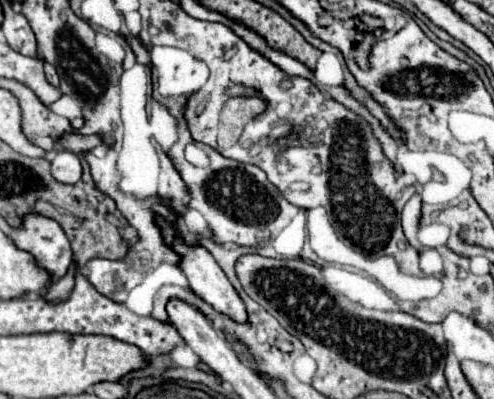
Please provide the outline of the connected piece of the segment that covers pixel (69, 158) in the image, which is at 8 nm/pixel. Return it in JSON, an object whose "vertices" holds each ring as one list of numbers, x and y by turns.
{"vertices":[[59,152,51,162,51,174,63,184,75,184,81,178,81,160,75,152]]}

